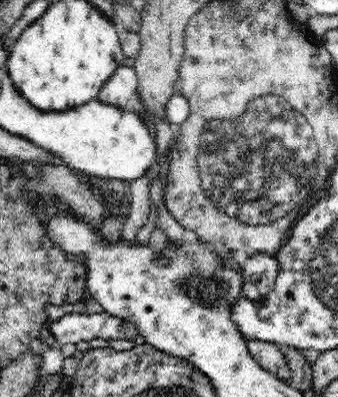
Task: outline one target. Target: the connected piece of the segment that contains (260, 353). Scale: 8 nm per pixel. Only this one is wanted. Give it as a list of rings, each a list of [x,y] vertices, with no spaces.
[[[260,340],[247,341],[252,357],[258,361],[266,371],[276,375],[281,380],[287,380],[291,371],[285,358],[284,348],[275,343],[261,342]]]

